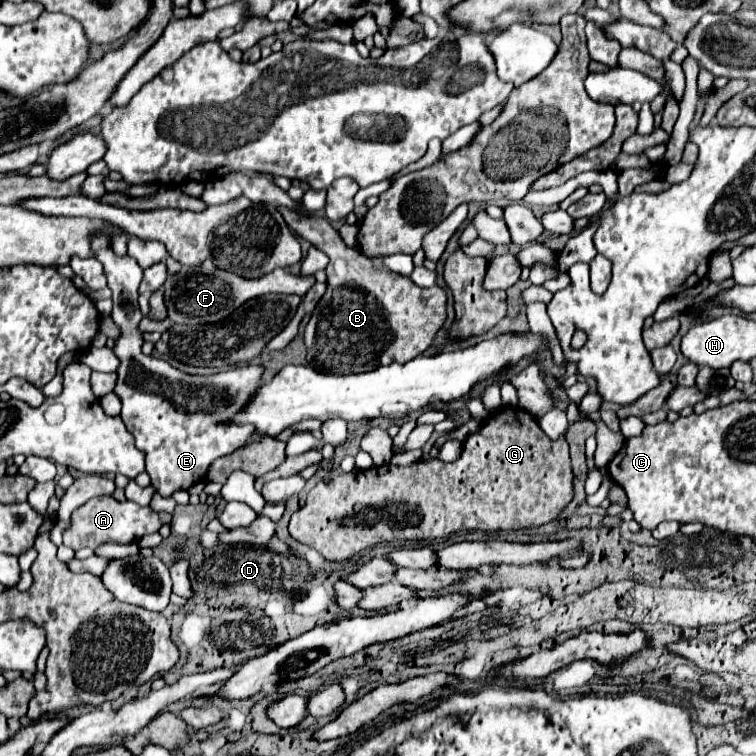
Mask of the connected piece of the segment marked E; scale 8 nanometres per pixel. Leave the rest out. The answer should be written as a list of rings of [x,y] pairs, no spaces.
[[[102,232],[90,238],[90,248],[94,258],[104,266],[114,302],[112,318],[122,330],[114,348],[114,354],[120,358],[114,394],[122,402],[122,420],[136,438],[136,448],[146,454],[146,472],[152,478],[152,486],[162,496],[172,496],[176,490],[188,490],[192,484],[200,482],[216,458],[228,456],[252,436],[252,424],[234,424],[234,428],[222,426],[248,406],[262,386],[264,366],[248,364],[212,376],[192,376],[172,368],[160,358],[144,356],[140,352],[142,334],[138,330],[142,320],[138,308],[142,268],[130,256],[116,256],[110,248],[110,238],[102,236]]]

